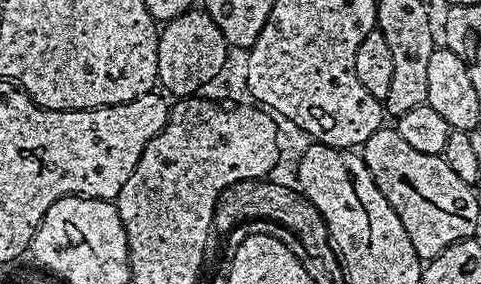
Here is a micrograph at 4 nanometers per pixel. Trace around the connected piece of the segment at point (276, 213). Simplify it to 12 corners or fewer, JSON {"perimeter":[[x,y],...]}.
{"perimeter":[[269,178],[225,187],[210,233],[267,219],[291,227],[304,249],[327,247],[330,230],[312,201]]}

